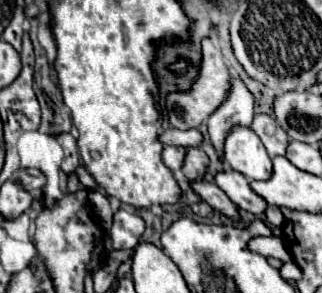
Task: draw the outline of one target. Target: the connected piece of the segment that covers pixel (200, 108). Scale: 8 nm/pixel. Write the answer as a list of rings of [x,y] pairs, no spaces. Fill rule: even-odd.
[[[210,38],[202,40],[202,52],[204,52],[204,58],[202,58],[202,66],[200,66],[200,76],[192,84],[192,90],[174,92],[166,100],[166,106],[170,112],[170,124],[178,130],[198,128],[212,114],[212,110],[216,110],[216,106],[220,106],[220,102],[224,102],[224,98],[228,96],[228,90],[232,88],[232,74],[222,58],[222,52],[216,48],[216,44]]]

